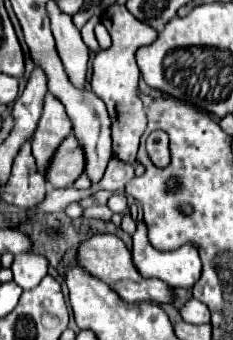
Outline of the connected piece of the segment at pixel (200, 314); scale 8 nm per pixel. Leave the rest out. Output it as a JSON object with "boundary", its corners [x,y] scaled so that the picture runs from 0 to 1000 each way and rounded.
{"boundary":[[[815,876],[781,906],[773,906],[773,929],[790,947],[815,947],[815,953],[867,953],[867,947],[901,947],[901,918],[893,906],[850,888],[841,876]]]}

